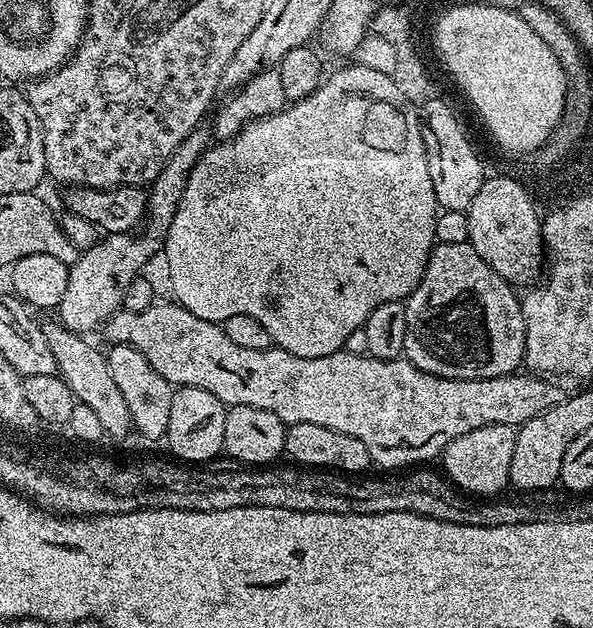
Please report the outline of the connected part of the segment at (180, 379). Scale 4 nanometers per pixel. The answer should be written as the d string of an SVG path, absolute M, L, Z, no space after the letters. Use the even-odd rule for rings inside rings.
M167 301L168 303L153 302L151 307L142 309L141 311L125 311L123 309L109 317L108 322L102 328L102 334L109 339L109 344L118 347L132 347L138 353L142 353L142 357L146 357L146 361L158 372L167 383L171 383L176 387L197 387L198 389L206 389L206 393L214 393L214 397L218 397L228 407L237 407L238 405L254 405L254 409L270 409L270 413L274 413L286 425L294 423L309 423L310 425L326 425L326 429L338 429L338 433L346 433L350 437L358 437L358 441L362 441L362 445L366 445L366 453L370 453L373 464L380 467L402 467L398 469L408 469L413 465L427 464L427 459L439 456L448 446L450 441L454 441L458 437L462 437L462 433L470 433L474 429L482 429L486 425L510 425L519 428L520 424L530 421L530 417L538 417L538 413L542 413L546 409L550 409L556 403L561 403L566 397L566 391L560 387L555 387L555 382L549 381L544 377L537 377L532 373L513 373L511 375L503 375L502 377L486 377L485 379L447 379L441 375L432 375L429 371L423 371L408 362L407 359L401 357L399 359L391 359L390 361L382 361L381 359L373 359L371 355L350 355L347 351L341 349L330 353L326 357L314 357L307 359L306 357L298 357L294 353L284 351L281 347L271 346L266 349L242 349L238 345L234 345L234 341L230 341L230 337L226 337L223 326L210 321L202 321L202 317L194 317L185 307L180 306L175 301Z

